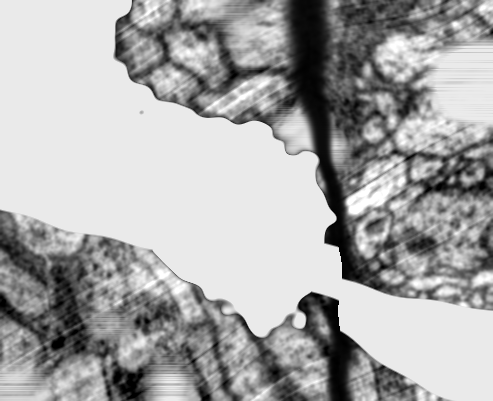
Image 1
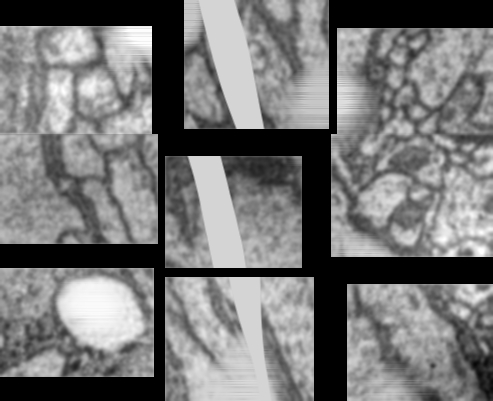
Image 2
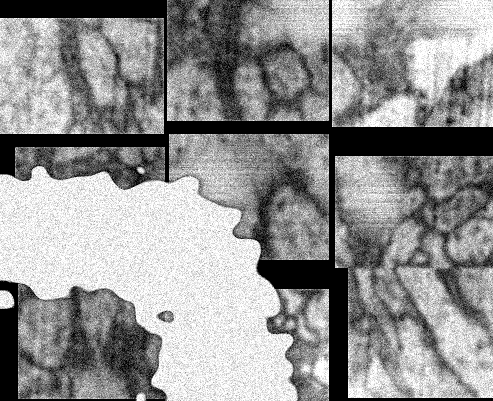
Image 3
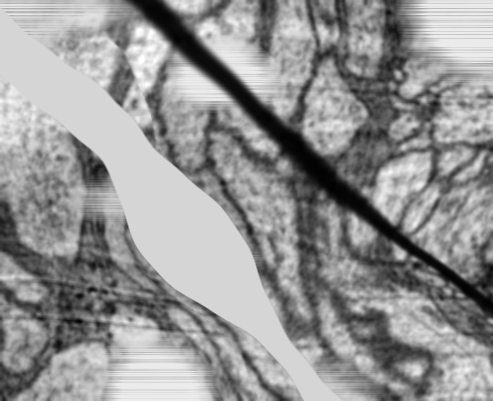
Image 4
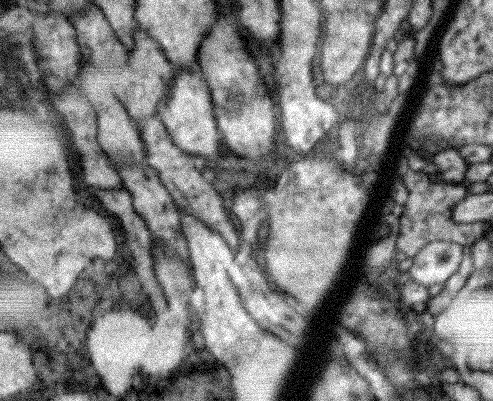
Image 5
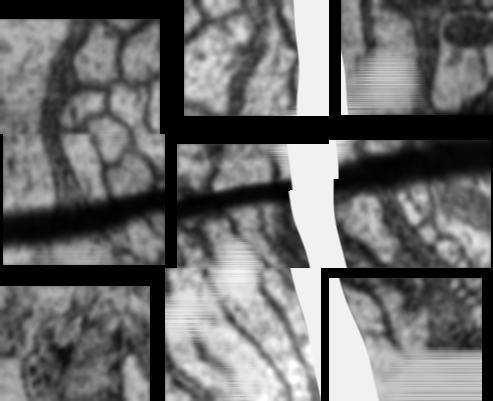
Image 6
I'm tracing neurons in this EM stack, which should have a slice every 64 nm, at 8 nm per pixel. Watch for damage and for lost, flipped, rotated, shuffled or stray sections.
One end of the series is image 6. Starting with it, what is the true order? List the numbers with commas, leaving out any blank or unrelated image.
6, 1, 4, 3, 2, 5

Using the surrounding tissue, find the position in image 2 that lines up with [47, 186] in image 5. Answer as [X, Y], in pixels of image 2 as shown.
[16, 169]

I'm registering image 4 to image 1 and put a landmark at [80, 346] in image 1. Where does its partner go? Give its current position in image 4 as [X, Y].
[81, 331]

